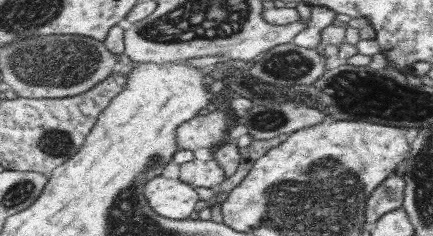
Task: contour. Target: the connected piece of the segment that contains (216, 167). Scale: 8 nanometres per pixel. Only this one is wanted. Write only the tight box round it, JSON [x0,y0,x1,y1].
[180,160,226,189]

